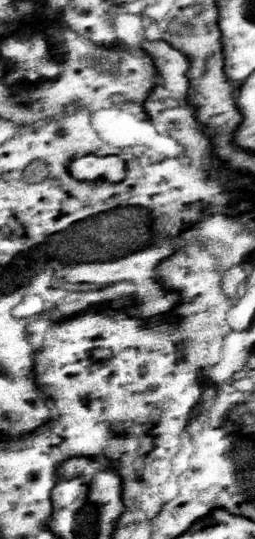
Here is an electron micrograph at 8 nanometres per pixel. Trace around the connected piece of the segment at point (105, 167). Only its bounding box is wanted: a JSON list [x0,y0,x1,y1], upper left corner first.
[70,154,126,182]

